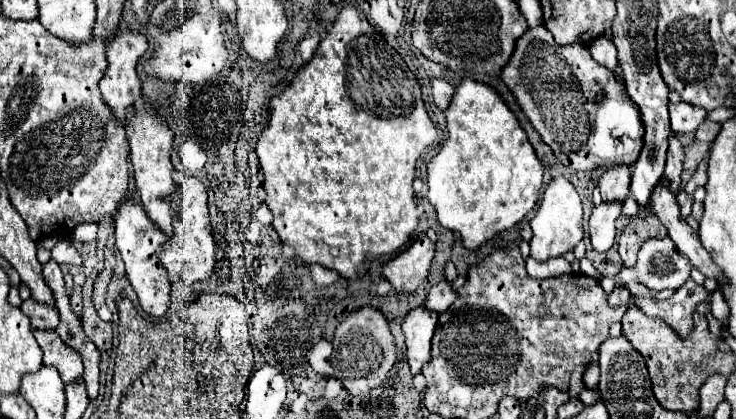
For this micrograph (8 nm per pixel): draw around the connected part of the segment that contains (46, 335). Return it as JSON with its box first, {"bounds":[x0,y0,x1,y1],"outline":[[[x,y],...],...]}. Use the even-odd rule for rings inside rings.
{"bounds":[34,330,82,384],"outline":[[[34,330],[34,338],[44,352],[44,364],[54,366],[64,384],[82,376],[82,358],[78,352],[74,352],[74,348],[66,348],[66,344],[62,344],[62,338],[58,338],[56,330]]]}

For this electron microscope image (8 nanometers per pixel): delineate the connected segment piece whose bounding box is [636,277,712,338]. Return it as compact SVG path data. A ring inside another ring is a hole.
M690 277L668 300L652 300L652 298L636 298L636 300L644 310L644 314L666 320L668 326L674 332L678 332L678 336L686 338L694 330L692 314L696 306L702 302L708 302L710 298L712 298L712 292L696 284Z

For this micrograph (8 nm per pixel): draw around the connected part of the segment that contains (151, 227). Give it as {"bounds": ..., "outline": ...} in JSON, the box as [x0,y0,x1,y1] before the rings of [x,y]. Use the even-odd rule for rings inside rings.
{"bounds":[114,196,170,316],"outline":[[[128,196],[114,214],[114,228],[116,228],[116,248],[126,264],[126,278],[130,280],[134,292],[138,294],[140,306],[150,316],[164,316],[170,304],[170,280],[166,276],[166,268],[160,264],[158,254],[160,246],[168,240],[168,236],[156,228],[156,224],[146,216],[142,202],[134,196]]]}

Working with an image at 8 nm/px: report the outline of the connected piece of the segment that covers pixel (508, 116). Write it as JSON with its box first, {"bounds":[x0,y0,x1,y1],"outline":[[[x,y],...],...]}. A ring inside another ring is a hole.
{"bounds":[428,78,544,250],"outline":[[[472,78],[460,82],[446,110],[446,124],[448,140],[428,162],[428,200],[436,208],[438,222],[448,230],[458,230],[464,246],[476,250],[488,238],[518,224],[536,206],[544,170],[514,112],[506,106],[502,96],[484,82]]]}

